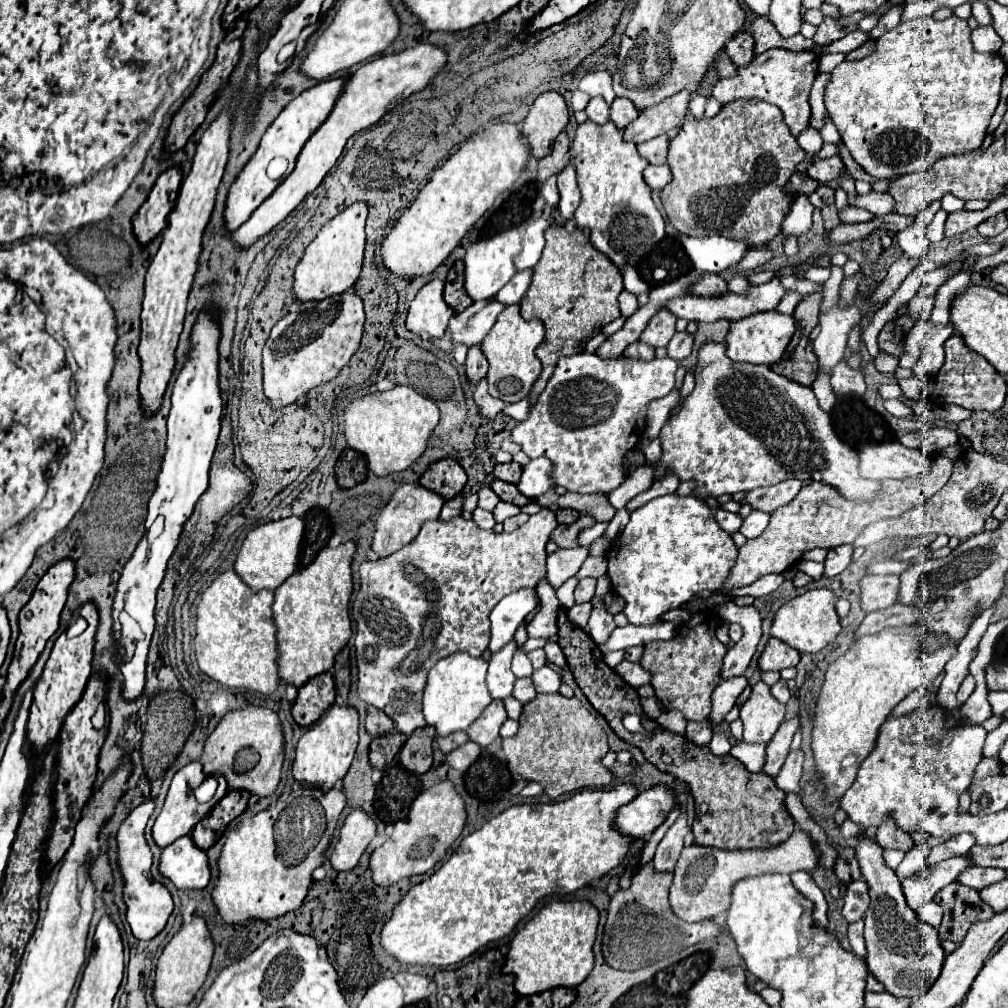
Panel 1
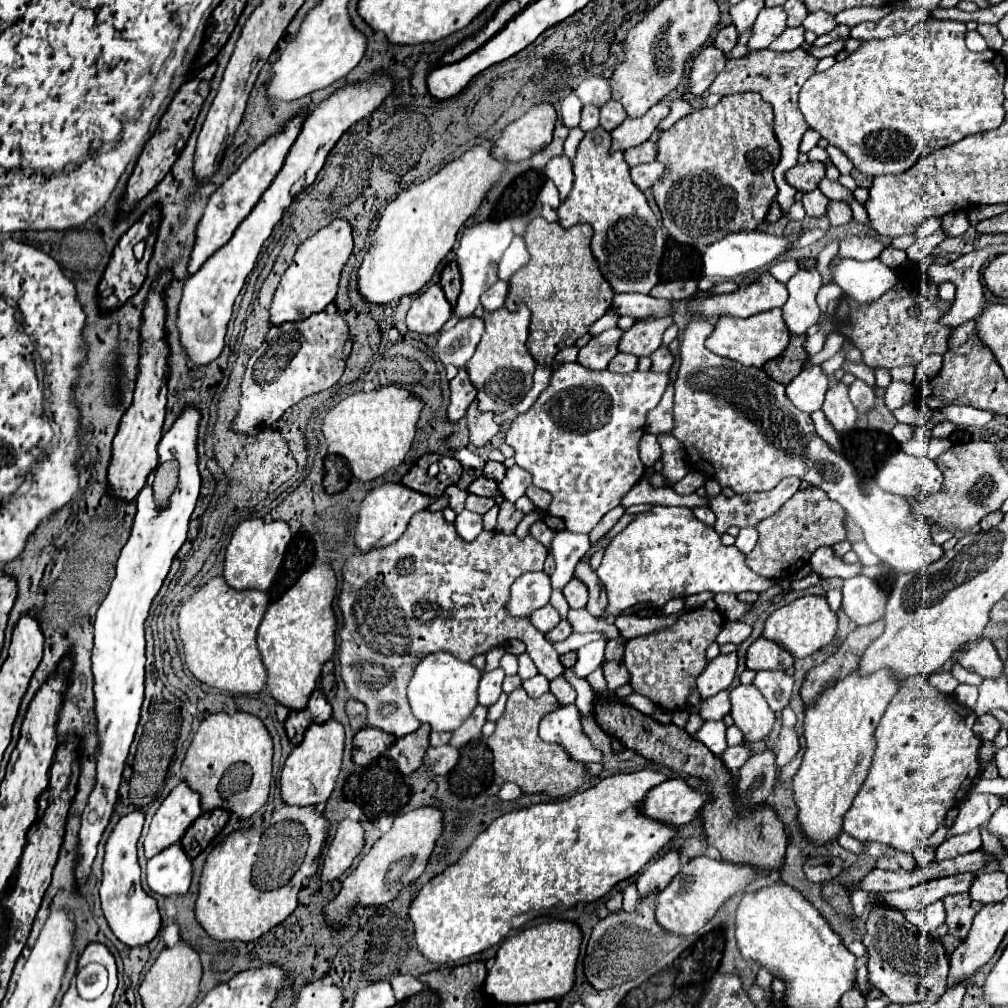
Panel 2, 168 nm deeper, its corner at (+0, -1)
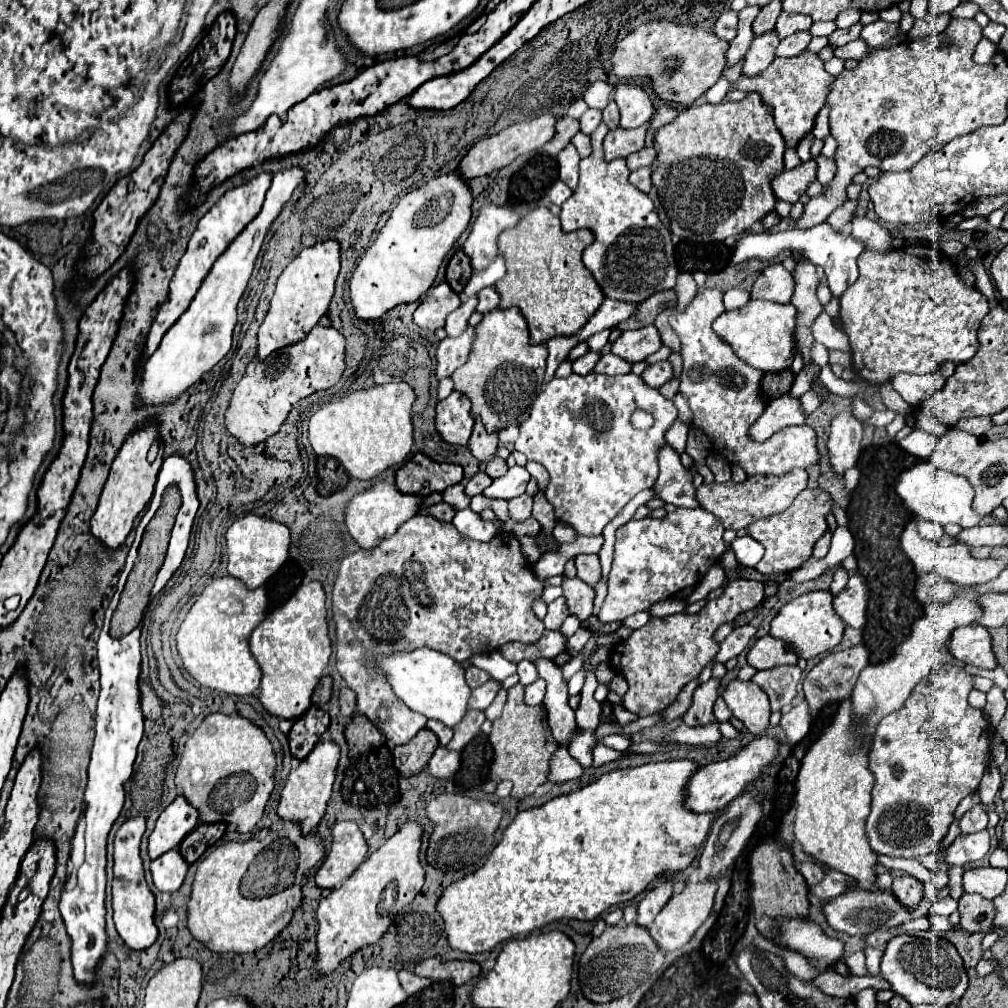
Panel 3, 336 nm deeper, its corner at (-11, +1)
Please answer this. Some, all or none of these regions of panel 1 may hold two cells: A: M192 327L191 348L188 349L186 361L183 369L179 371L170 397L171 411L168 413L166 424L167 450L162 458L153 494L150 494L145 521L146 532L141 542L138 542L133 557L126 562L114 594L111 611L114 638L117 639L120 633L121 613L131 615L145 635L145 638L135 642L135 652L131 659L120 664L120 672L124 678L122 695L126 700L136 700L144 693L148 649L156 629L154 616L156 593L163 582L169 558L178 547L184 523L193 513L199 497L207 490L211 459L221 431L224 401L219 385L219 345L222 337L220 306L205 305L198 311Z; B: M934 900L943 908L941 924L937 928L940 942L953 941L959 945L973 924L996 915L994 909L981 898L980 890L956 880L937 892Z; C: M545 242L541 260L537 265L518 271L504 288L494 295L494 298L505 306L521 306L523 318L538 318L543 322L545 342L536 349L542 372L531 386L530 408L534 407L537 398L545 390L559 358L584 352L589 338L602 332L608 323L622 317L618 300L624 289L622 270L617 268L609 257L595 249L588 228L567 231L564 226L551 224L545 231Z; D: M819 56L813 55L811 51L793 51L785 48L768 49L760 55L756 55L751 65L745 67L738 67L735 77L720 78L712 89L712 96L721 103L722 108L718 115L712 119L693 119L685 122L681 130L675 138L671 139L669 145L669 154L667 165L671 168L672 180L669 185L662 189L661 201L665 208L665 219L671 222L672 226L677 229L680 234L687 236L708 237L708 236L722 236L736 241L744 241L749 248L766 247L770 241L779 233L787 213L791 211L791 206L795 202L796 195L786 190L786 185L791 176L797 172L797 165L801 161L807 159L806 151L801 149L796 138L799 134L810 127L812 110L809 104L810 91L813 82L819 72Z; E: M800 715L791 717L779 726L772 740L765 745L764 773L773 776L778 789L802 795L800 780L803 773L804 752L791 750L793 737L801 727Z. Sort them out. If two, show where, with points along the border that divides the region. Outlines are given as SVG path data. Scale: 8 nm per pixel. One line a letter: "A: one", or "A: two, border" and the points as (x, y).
A: one
B: one
C: two, border (532, 268), (531, 284), (518, 304)
D: two, border (722, 105), (739, 98), (762, 100), (774, 104), (782, 112), (784, 122), (795, 138)
E: two, border (790, 749), (783, 763), (775, 777)

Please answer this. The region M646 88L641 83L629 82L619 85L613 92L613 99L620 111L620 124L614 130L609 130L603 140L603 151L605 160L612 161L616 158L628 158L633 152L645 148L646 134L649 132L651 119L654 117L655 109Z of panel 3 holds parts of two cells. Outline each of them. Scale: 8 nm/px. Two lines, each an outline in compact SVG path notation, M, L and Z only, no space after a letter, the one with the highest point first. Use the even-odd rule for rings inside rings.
M629 82L619 85L613 92L613 99L620 111L622 128L638 128L651 121L655 109L646 88L641 83Z
M651 121L632 129L622 128L619 125L614 130L609 130L603 140L605 160L625 159L631 156L633 152L638 152L645 148L646 134L649 132L650 124Z

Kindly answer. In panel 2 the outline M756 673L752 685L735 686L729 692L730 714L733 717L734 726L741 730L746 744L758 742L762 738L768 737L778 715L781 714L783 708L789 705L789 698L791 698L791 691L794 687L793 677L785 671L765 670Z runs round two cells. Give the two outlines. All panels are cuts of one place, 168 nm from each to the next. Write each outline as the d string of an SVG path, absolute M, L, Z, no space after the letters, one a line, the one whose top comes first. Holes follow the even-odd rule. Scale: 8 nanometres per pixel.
M782 670L756 672L752 686L755 686L765 698L770 710L778 715L789 705L794 679Z
M739 685L729 692L730 714L742 732L744 743L761 741L768 737L778 714L770 710L761 692L752 685Z

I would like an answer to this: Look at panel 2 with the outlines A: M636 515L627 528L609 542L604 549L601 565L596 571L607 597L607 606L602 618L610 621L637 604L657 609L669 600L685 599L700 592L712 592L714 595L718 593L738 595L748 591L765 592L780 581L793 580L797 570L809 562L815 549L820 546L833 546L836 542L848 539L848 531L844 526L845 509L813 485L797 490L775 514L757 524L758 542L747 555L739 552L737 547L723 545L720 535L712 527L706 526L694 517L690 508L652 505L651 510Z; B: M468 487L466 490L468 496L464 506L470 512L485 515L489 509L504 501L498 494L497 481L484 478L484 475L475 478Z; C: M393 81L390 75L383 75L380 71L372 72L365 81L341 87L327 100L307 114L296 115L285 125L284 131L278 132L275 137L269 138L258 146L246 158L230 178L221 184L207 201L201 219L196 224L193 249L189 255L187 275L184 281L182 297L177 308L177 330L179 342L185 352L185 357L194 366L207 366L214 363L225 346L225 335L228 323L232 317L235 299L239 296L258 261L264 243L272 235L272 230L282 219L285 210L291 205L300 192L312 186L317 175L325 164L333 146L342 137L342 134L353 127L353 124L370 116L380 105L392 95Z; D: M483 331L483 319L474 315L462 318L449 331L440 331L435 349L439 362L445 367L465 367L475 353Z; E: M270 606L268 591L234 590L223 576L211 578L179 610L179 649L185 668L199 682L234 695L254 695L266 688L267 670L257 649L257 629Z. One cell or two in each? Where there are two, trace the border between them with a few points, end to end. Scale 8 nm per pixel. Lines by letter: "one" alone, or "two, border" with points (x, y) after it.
A: two, border (746, 555), (744, 562), (753, 572), (775, 579), (778, 582)
B: two, border (468, 493), (489, 495), (498, 502)
C: two, border (306, 114), (300, 132), (268, 188), (232, 236), (187, 278)
D: one
E: one

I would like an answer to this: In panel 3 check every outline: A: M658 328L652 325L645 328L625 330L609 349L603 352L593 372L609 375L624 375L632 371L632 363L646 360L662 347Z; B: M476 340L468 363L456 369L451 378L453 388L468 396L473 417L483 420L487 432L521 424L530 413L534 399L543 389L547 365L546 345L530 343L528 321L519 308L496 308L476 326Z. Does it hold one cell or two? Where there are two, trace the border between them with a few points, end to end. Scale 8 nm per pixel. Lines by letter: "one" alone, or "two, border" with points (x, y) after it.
A: two, border (608, 349), (620, 356), (631, 363)
B: one

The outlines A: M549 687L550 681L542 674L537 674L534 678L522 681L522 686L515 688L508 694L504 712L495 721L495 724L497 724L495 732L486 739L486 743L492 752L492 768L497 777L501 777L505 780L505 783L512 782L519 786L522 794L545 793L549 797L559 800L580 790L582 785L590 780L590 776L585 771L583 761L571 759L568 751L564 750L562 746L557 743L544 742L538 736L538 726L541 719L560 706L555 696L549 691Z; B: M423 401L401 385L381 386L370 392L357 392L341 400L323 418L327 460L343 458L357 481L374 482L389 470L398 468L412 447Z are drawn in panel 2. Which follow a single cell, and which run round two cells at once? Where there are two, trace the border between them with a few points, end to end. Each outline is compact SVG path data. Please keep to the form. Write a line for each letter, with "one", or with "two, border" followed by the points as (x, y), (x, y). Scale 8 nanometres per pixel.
A: two, border (522, 686), (522, 689), (531, 697), (537, 697), (548, 691)
B: one

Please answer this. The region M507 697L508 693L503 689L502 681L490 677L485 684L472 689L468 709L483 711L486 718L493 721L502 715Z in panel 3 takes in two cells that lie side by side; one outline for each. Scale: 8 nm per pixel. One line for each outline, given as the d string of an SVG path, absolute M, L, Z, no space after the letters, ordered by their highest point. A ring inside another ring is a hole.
M491 678L480 686L472 689L472 695L468 702L468 709L484 711L490 707L493 700L498 695L498 691L503 689L502 681Z
M501 689L498 691L498 695L496 695L496 698L493 700L492 704L490 704L490 707L483 711L488 720L496 720L502 715L504 705L506 705L507 697L508 693L506 690Z

